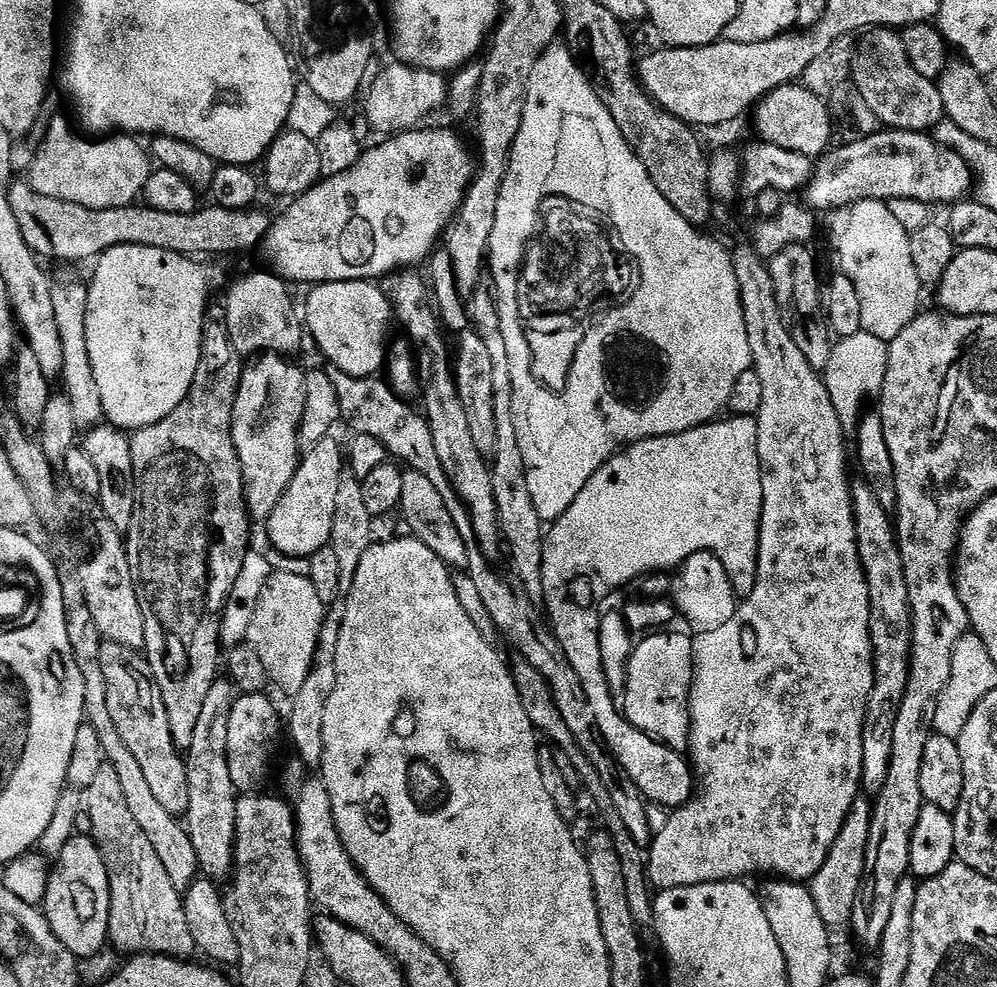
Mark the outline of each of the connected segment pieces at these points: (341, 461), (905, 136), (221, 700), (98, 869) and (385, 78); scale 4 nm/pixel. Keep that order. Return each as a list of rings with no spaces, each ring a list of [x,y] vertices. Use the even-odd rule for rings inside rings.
[[[335,438],[318,442],[303,453],[290,486],[282,494],[278,506],[266,521],[268,540],[273,549],[284,555],[313,556],[318,550],[329,547],[338,502],[338,486],[346,475],[346,452]]]
[[[877,130],[859,138],[845,148],[833,147],[815,161],[812,181],[802,192],[807,207],[823,214],[831,208],[851,209],[863,200],[917,200],[920,204],[951,206],[973,191],[972,167],[955,150],[939,144],[931,135]]]
[[[217,679],[202,702],[202,714],[194,730],[194,738],[186,749],[190,806],[186,813],[186,827],[194,852],[198,854],[200,871],[205,877],[227,877],[236,862],[236,805],[238,789],[230,778],[230,762],[226,750],[226,734],[230,734],[230,710],[234,688],[227,679]]]
[[[74,835],[50,868],[42,911],[58,942],[77,958],[96,956],[109,943],[110,878],[106,862],[91,835]]]
[[[402,62],[386,64],[378,78],[369,85],[364,111],[373,131],[380,136],[395,135],[397,132],[411,131],[426,116],[447,105],[449,81],[443,73],[413,68]]]

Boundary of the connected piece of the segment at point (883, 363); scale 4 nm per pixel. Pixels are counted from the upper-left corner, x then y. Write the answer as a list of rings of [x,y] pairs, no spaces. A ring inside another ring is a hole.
[[[863,331],[851,338],[839,339],[832,348],[829,362],[822,379],[827,386],[827,393],[838,413],[845,437],[857,435],[858,425],[866,398],[875,399],[881,392],[882,382],[885,381],[886,366],[889,365],[889,343],[874,334]]]

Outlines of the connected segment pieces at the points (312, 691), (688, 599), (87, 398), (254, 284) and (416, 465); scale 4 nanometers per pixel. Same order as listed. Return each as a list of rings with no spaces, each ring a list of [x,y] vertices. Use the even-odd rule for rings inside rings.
[[[337,602],[331,605],[325,615],[324,625],[320,631],[318,646],[310,674],[306,678],[302,690],[294,693],[296,700],[292,704],[292,713],[286,716],[286,732],[292,735],[292,744],[300,751],[300,756],[312,766],[319,765],[322,758],[322,717],[326,714],[326,702],[330,702],[330,694],[334,694],[334,682],[338,682],[338,638],[342,634],[344,621],[344,604]]]
[[[692,554],[692,558],[686,558],[686,572],[678,572],[674,582],[680,606],[684,592],[684,610],[688,616],[680,620],[685,630],[683,637],[688,640],[692,650],[696,650],[699,640],[704,636],[731,626],[736,616],[739,616],[744,608],[748,608],[749,602],[756,594],[754,584],[737,584],[728,564],[718,558],[712,558],[710,554]]]
[[[60,284],[53,287],[54,310],[64,351],[63,391],[68,397],[70,406],[74,406],[74,418],[81,429],[88,430],[99,425],[105,419],[104,407],[94,382],[94,370],[90,366],[90,354],[86,350],[86,318],[88,317],[88,290],[80,284]]]
[[[263,271],[252,272],[249,276],[234,281],[232,289],[228,292],[228,309],[225,310],[222,320],[228,325],[228,336],[241,357],[248,356],[251,352],[260,352],[256,354],[289,354],[288,352],[294,351],[300,344],[300,330],[302,334],[302,328],[300,324],[296,325],[296,316],[292,313],[292,296],[288,293],[289,285],[275,272]]]
[[[331,369],[329,376],[334,384],[334,390],[338,393],[340,417],[343,423],[346,422],[354,434],[367,434],[378,438],[391,457],[397,461],[405,460],[405,465],[409,469],[424,474],[445,499],[446,508],[462,534],[462,538],[469,546],[475,545],[476,535],[472,525],[472,516],[468,513],[468,507],[464,505],[459,494],[454,490],[450,478],[446,478],[446,470],[442,470],[442,462],[438,459],[438,450],[435,449],[433,434],[430,433],[429,422],[423,413],[406,406],[407,401],[397,396],[392,391],[391,385],[383,379],[374,376],[369,378],[352,377],[337,369]]]

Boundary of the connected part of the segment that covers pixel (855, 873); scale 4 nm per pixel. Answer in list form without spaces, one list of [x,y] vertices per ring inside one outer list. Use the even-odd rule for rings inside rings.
[[[861,798],[854,802],[852,812],[846,818],[834,846],[830,846],[826,854],[826,862],[822,862],[822,870],[818,870],[818,874],[810,881],[814,906],[818,906],[818,914],[822,914],[822,922],[832,930],[836,930],[839,924],[847,925],[851,921],[854,902],[858,898],[858,890],[864,880],[866,846],[870,842],[873,807],[866,800]]]

